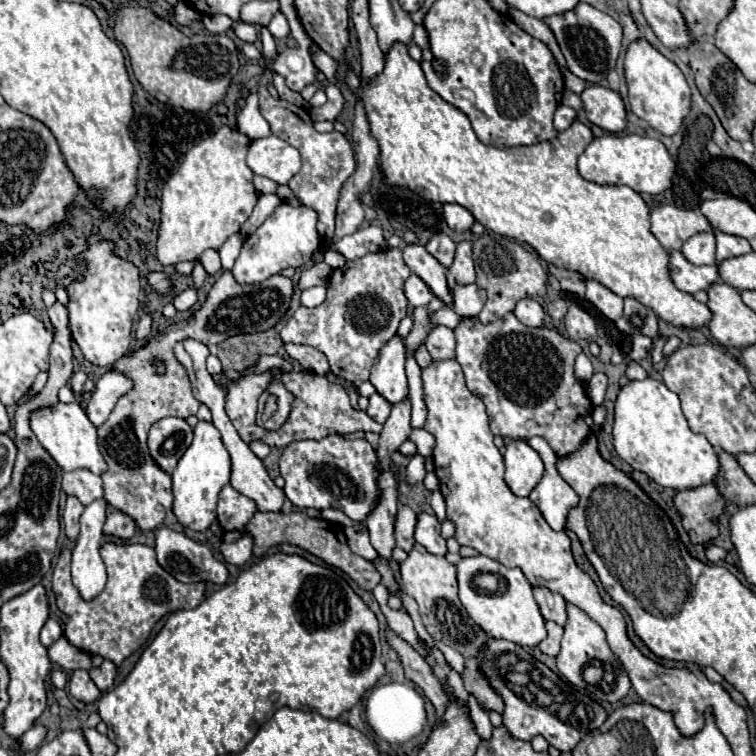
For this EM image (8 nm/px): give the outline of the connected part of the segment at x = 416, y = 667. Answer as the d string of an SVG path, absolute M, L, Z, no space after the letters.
M389 627L385 629L385 637L387 637L389 647L399 655L399 661L405 669L405 677L423 689L425 697L435 705L437 717L441 717L445 707L447 707L447 695L443 693L443 689L441 689L439 681L435 679L431 667L427 667L425 659Z

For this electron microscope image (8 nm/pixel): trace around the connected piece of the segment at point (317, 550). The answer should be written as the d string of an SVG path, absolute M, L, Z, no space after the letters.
M257 511L253 515L253 519L245 525L243 531L225 531L221 539L223 541L237 541L243 535L249 535L253 539L253 555L255 557L263 557L267 553L267 549L273 547L273 545L291 543L291 545L297 545L297 547L309 551L311 555L319 557L321 561L325 561L333 567L339 567L343 573L347 573L359 587L365 590L372 591L381 581L379 573L367 559L351 553L351 549L347 547L347 539L345 539L345 533L343 533L341 525L335 525L331 521L325 521L325 519L313 519L305 511L295 511L295 513L289 513L289 515Z

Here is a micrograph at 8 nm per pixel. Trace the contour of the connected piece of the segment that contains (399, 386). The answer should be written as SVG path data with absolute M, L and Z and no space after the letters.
M397 335L379 351L369 381L391 405L407 399L409 385L405 375L405 343Z

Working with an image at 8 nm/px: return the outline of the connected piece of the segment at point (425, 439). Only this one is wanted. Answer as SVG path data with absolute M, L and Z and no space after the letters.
M413 429L409 439L417 445L417 453L423 457L431 457L433 455L433 447L435 447L435 437L425 431L425 429Z

